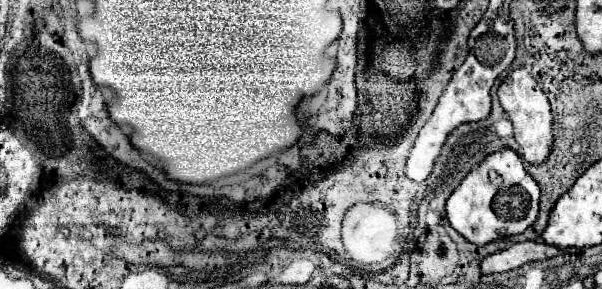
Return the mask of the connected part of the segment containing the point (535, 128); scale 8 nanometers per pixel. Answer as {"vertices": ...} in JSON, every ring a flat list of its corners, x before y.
{"vertices":[[517,67,513,69,505,81,499,85,497,89,497,97,501,101,501,107,503,111,507,113,507,117,511,119,513,123,513,133,515,133,515,139,517,143,521,145,523,149,523,159,529,161,529,163,543,163,547,159,547,153,551,149,551,141,553,141,553,133,551,133,551,107,549,107,549,101,545,97,545,93,541,91,539,83,535,81,533,75,529,75,525,69]]}

